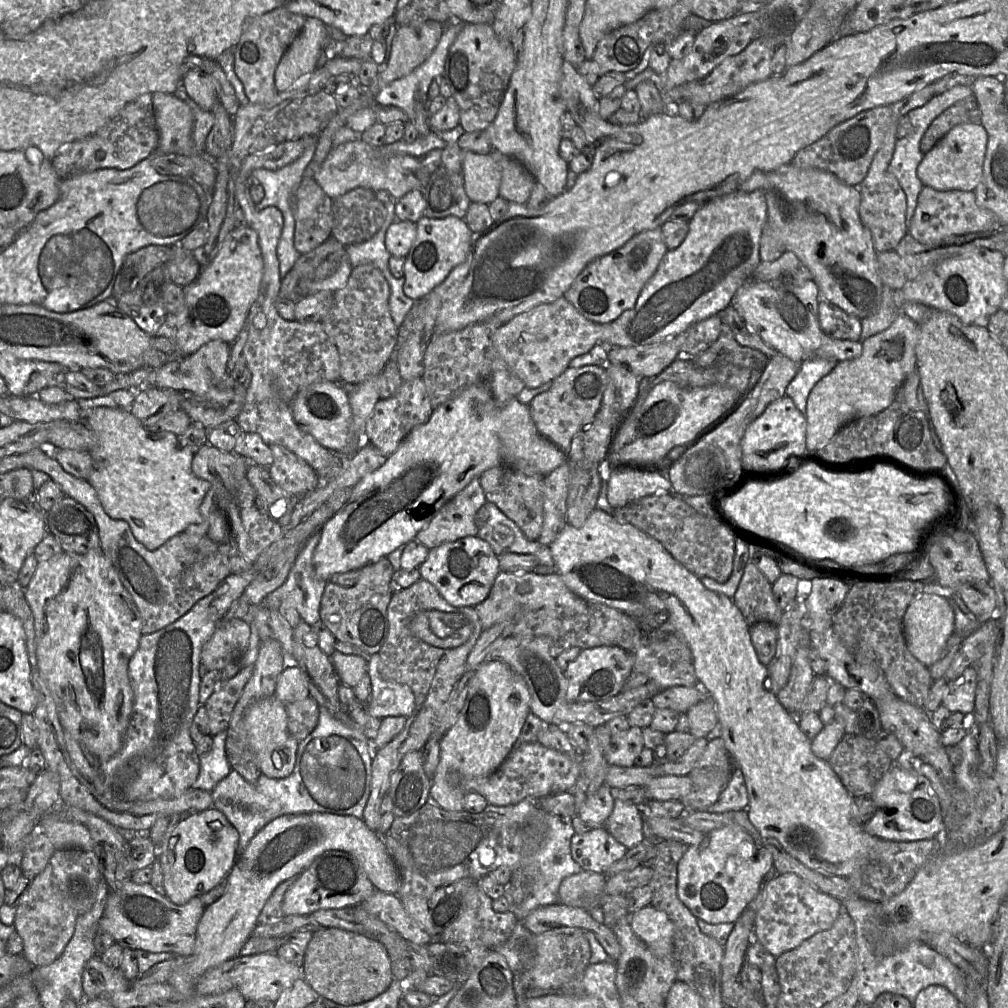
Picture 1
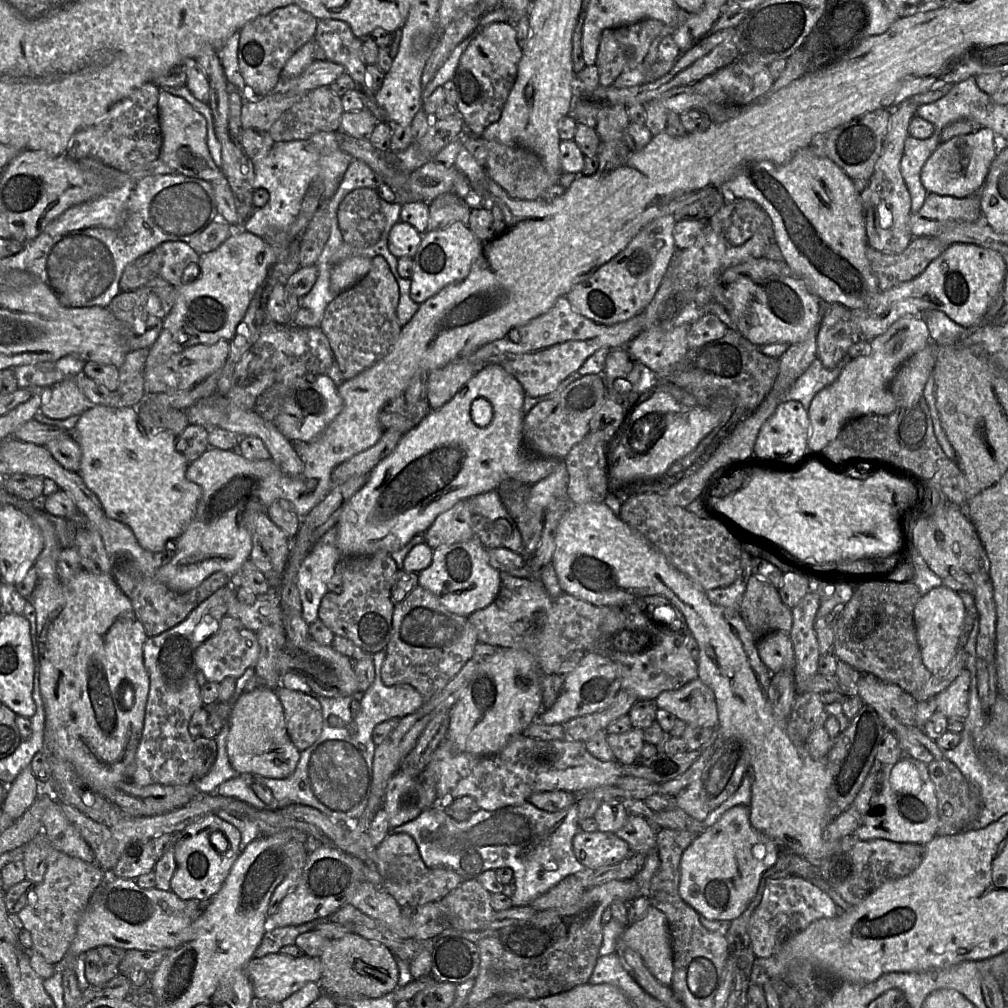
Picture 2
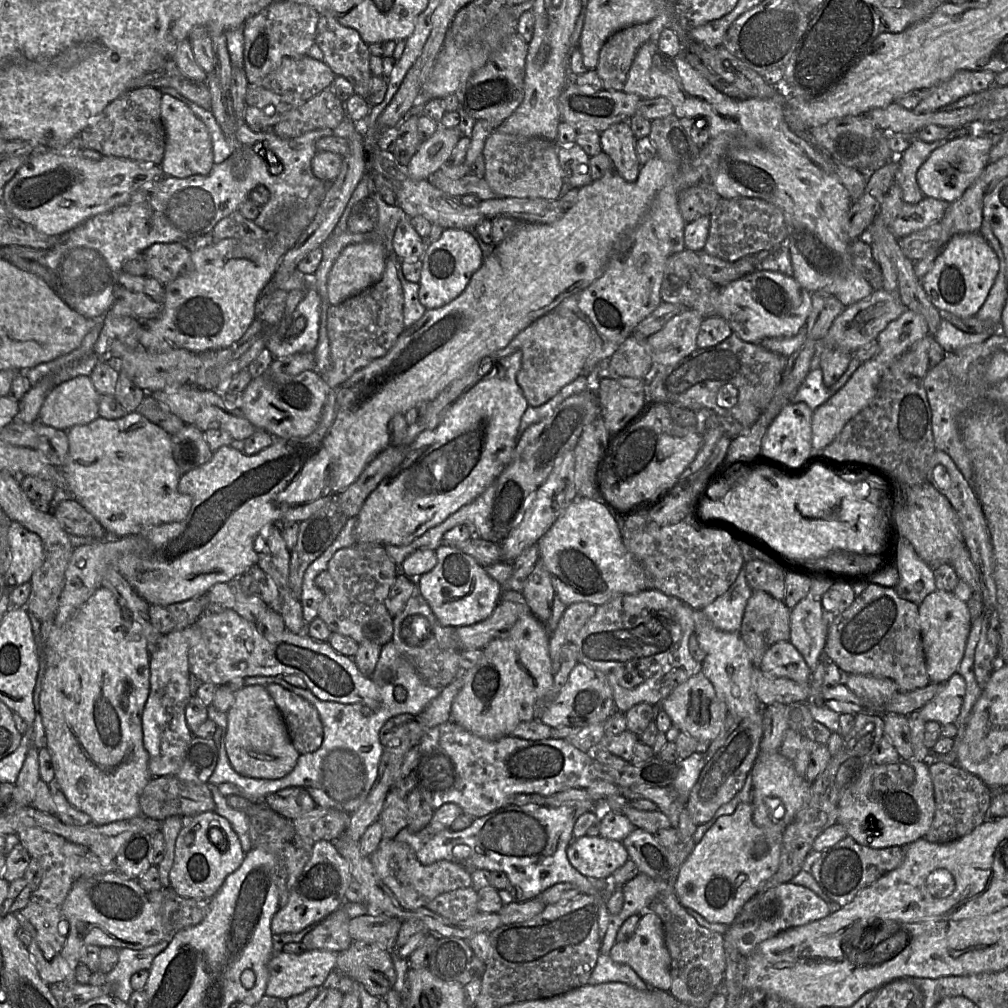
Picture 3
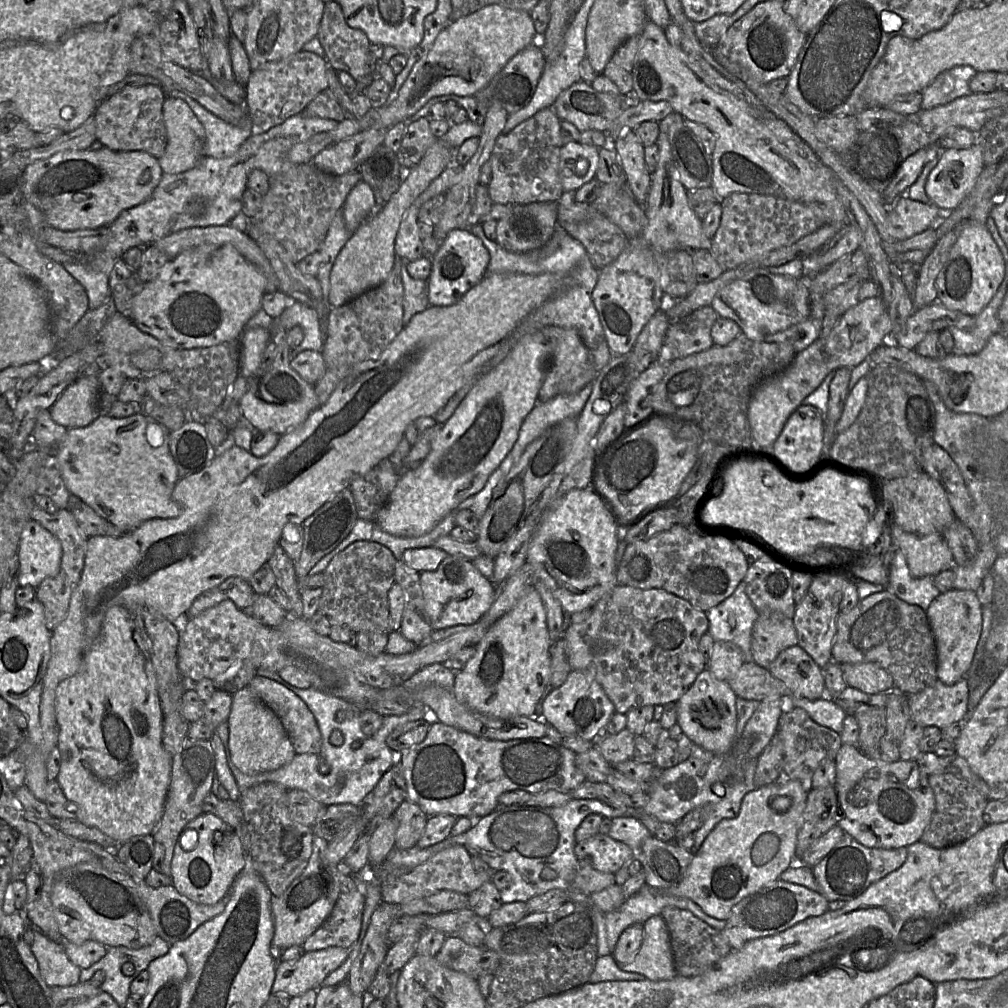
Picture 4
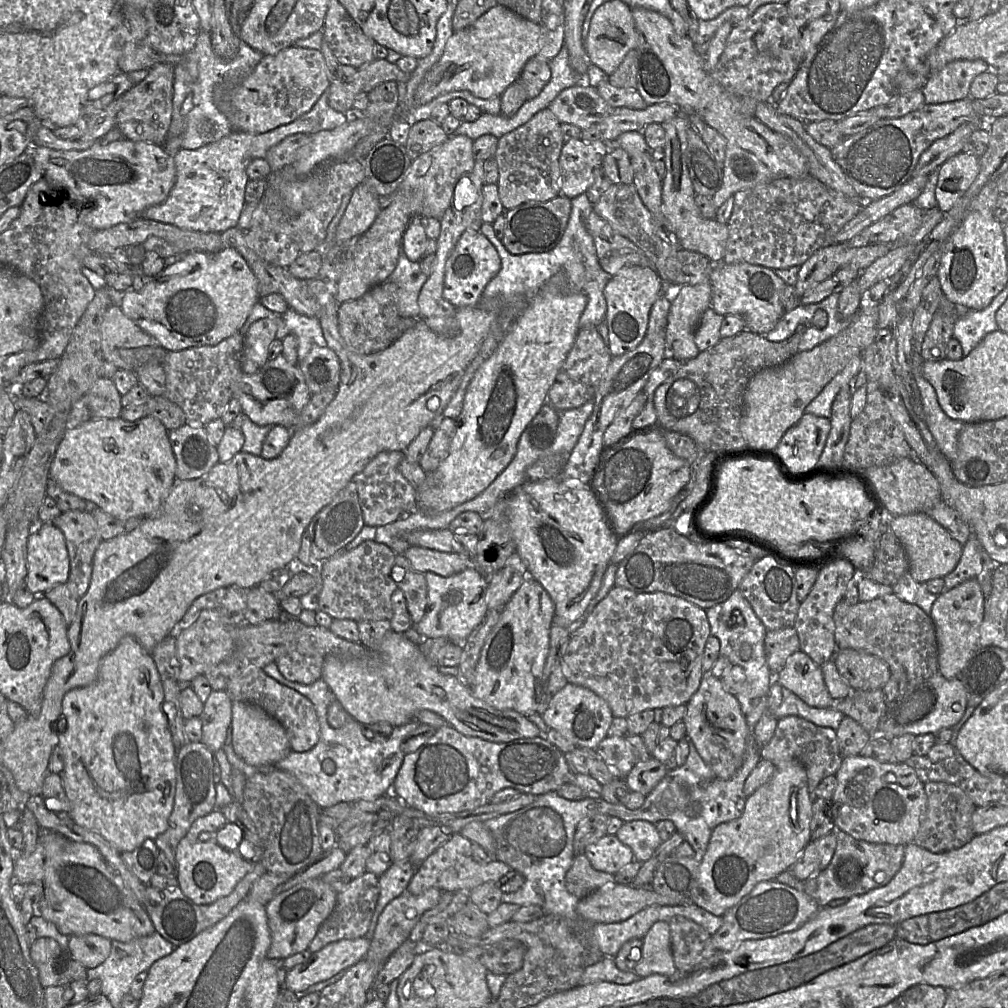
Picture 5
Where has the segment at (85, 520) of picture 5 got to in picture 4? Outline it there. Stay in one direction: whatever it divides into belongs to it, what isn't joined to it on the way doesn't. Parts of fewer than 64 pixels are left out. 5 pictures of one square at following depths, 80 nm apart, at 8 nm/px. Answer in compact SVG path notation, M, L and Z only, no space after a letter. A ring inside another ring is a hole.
M32 498L28 499L28 508L30 520L38 522L55 535L62 546L62 558L58 574L46 578L35 589L35 599L44 607L46 626L52 630L67 616L71 595L81 578L89 537L81 530L74 515L68 509L59 509L55 513L49 514L39 509Z

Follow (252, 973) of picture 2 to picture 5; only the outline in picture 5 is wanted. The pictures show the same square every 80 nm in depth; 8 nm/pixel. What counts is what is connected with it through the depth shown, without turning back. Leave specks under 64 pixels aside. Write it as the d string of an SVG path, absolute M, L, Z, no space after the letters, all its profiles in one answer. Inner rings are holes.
M365 936L356 939L342 939L332 942L317 952L312 953L305 962L288 970L283 987L301 995L308 987L328 980L339 972L346 971L363 960L369 946L370 939Z

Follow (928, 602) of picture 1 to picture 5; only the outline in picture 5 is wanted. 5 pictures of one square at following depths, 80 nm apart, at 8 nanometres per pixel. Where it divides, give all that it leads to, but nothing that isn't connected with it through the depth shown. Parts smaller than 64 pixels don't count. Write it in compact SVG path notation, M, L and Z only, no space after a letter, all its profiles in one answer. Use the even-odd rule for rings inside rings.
M976 578L942 592L933 603L930 617L934 622L938 644L938 672L947 679L958 677L978 649L985 596Z

